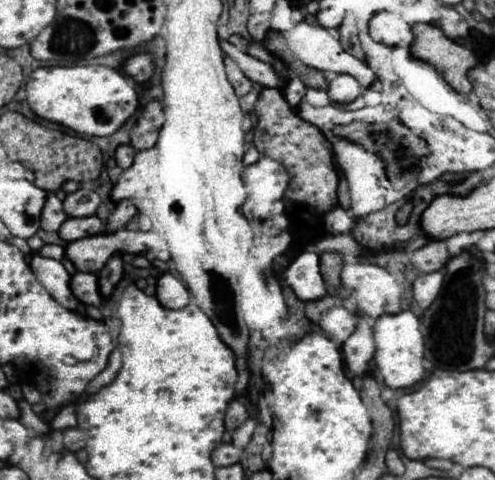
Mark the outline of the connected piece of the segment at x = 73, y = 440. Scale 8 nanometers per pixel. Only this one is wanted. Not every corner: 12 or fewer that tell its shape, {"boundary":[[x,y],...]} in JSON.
{"boundary":[[77,428],[63,430],[65,450],[77,452],[85,438]]}

